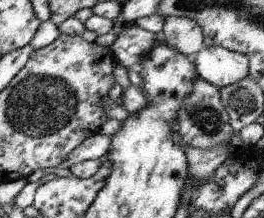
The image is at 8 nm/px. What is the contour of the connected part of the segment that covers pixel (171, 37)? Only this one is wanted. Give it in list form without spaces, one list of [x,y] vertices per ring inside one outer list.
[[[166,16],[159,37],[174,51],[189,58],[205,47],[200,26],[182,16]]]

